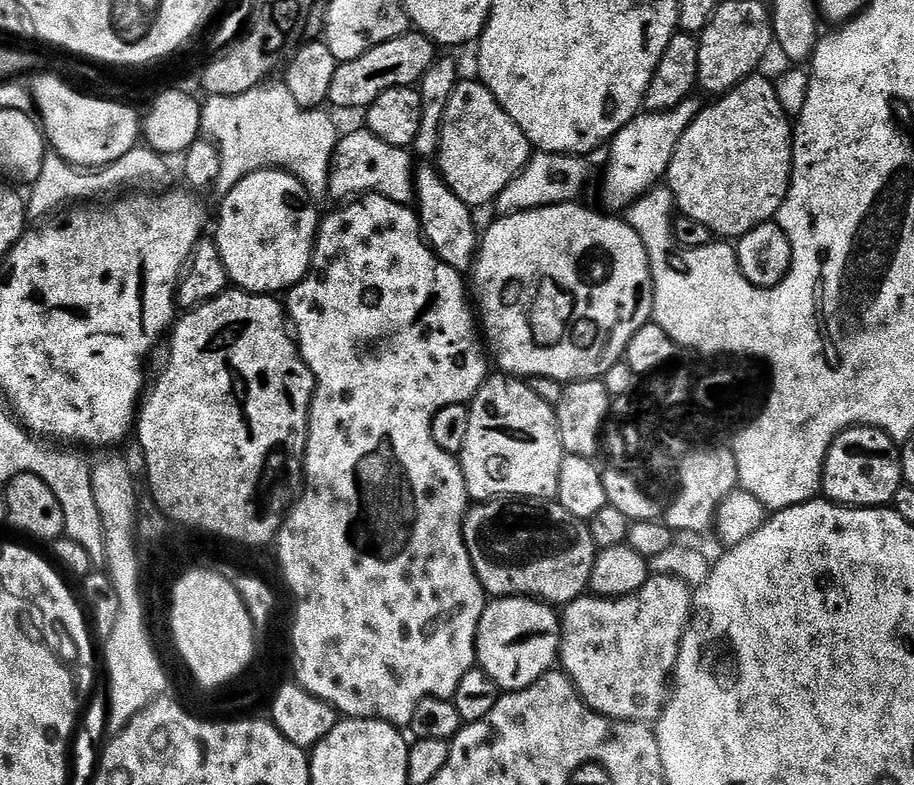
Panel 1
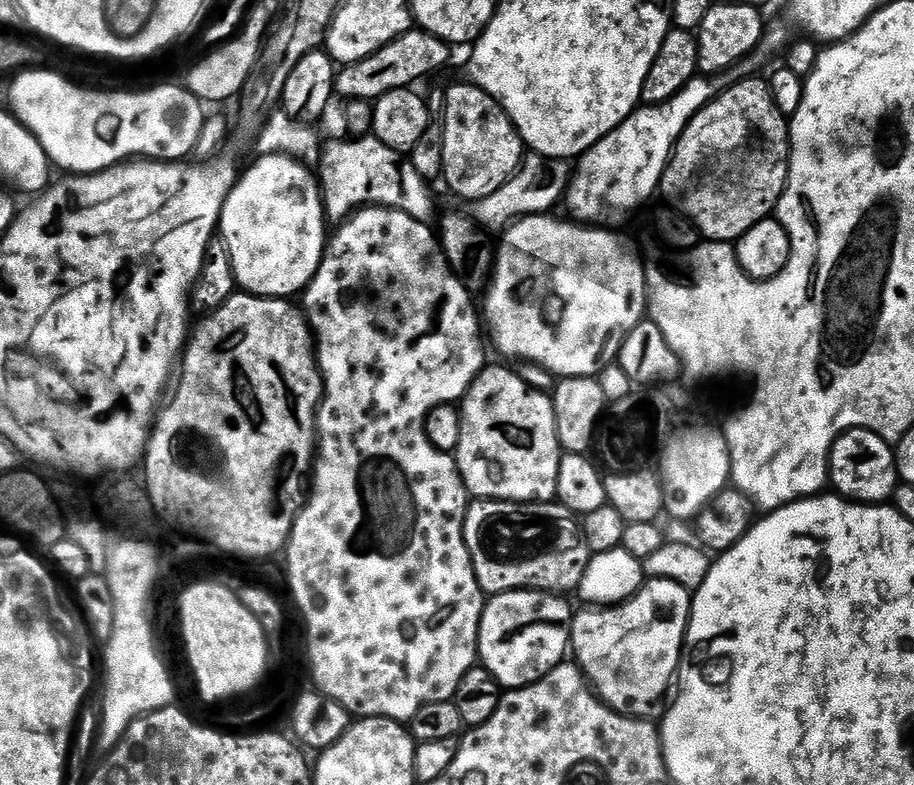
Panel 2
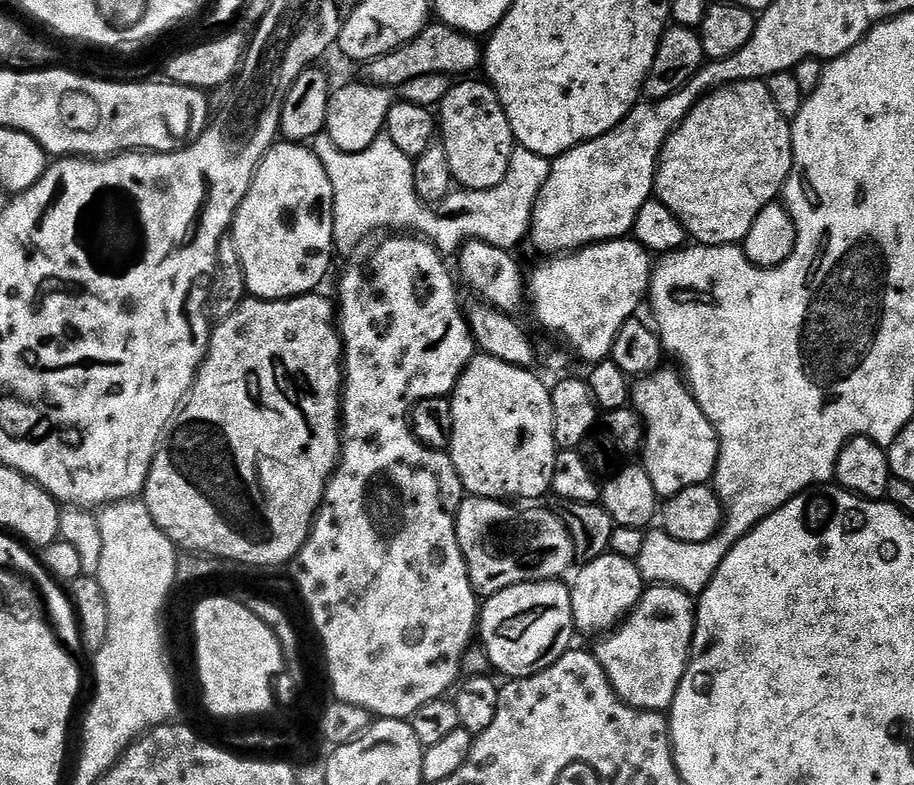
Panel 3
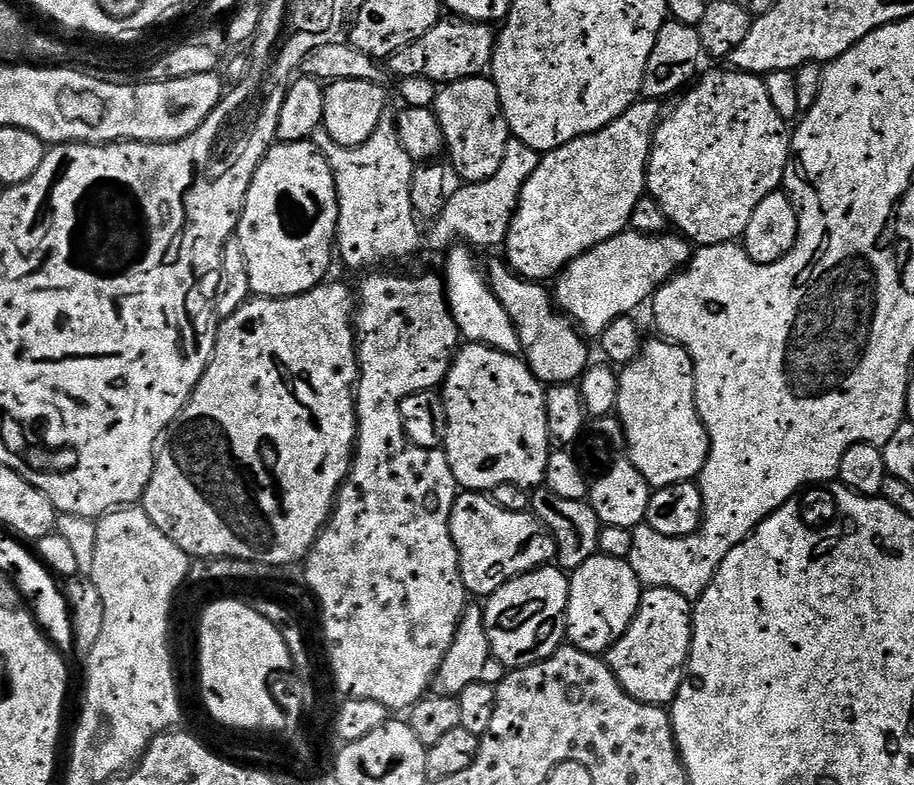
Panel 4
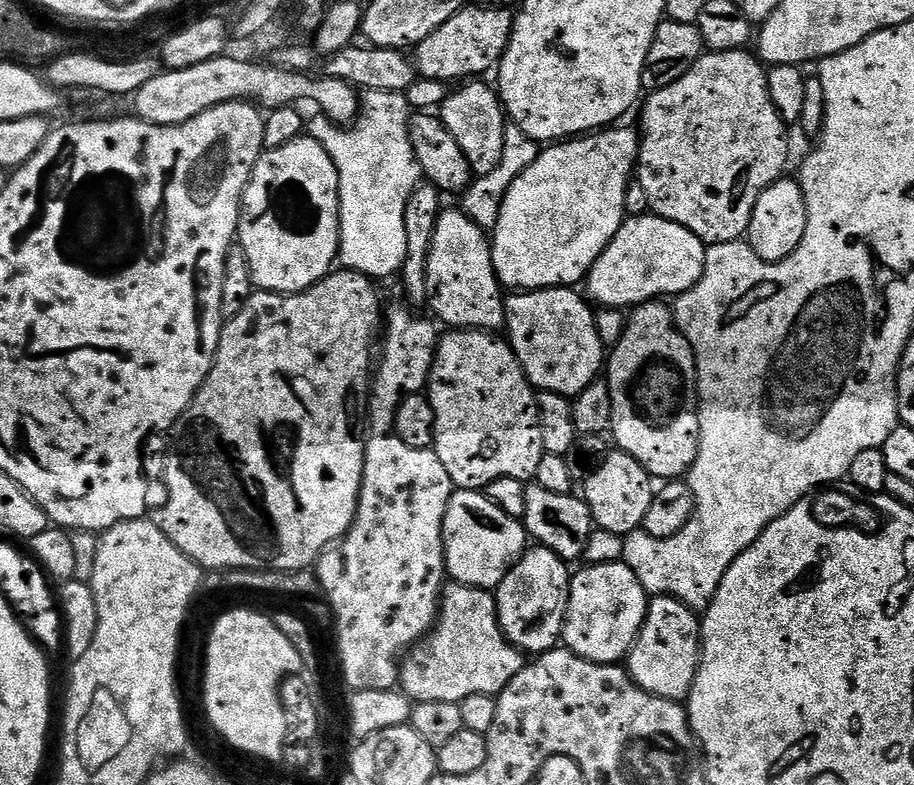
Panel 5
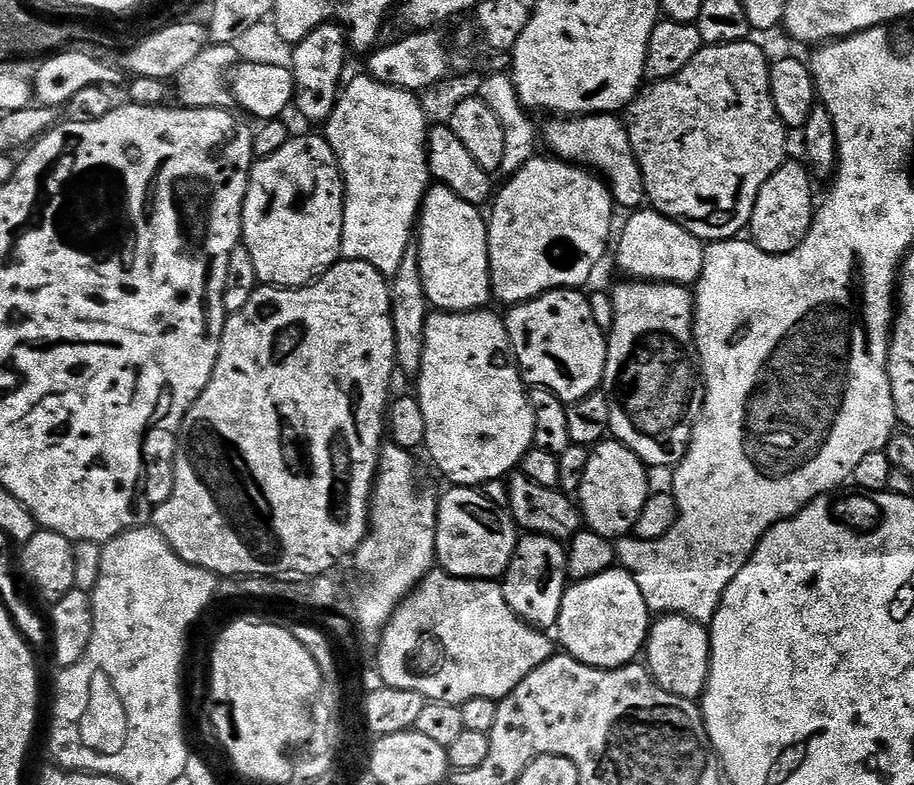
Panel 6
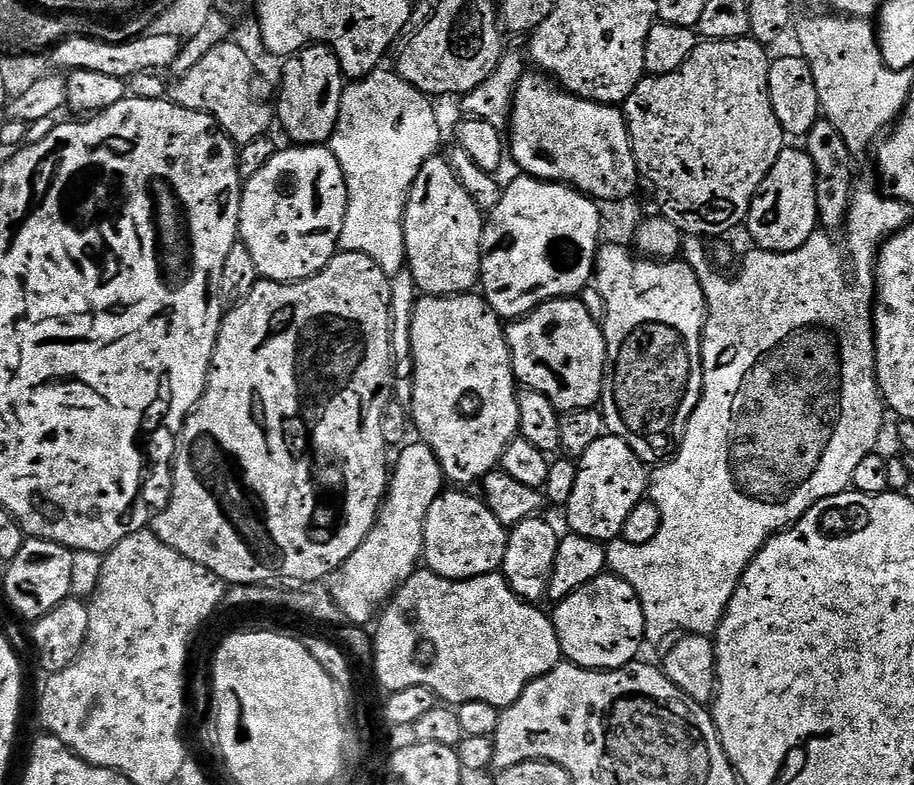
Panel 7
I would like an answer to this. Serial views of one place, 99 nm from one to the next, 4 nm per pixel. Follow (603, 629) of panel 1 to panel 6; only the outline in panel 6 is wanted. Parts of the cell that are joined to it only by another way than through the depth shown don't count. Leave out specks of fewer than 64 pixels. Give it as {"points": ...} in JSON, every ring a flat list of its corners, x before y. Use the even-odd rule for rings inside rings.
{"points":[[671,614,661,615,651,621,642,660,648,673,658,686,662,686,662,690,678,698,699,701,708,681,711,657,712,638,709,629,701,621]]}

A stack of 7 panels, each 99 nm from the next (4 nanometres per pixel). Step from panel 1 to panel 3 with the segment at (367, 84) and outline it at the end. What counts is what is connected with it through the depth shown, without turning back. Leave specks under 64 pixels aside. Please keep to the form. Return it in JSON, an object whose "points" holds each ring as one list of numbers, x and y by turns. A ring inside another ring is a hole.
{"points":[[439,22,429,23,427,28,422,30,422,34,418,34,418,38,414,38,409,44,402,45,398,50,394,50,390,54,382,54,376,60,369,60,363,65,367,83,374,84,380,88,388,88,398,90,403,84,408,84,411,80,420,80,423,76,456,76,452,78,460,78,465,74,472,72,481,67,482,64,482,48,473,37,468,36,465,32,454,30,450,26]]}

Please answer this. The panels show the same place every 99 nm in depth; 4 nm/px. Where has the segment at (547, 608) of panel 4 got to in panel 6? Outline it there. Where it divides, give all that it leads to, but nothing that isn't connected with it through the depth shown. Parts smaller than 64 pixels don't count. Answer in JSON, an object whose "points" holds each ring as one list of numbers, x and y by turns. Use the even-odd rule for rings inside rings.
{"points":[[531,534,521,535,517,539,514,558,510,558,510,566,502,577,506,602,510,602,510,610,514,610,514,614,541,630,555,629,562,610,564,589,569,583,568,554,561,541]]}

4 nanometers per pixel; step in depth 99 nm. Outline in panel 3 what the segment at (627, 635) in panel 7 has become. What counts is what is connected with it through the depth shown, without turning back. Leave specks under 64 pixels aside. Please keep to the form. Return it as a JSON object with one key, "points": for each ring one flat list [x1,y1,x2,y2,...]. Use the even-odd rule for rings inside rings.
{"points":[[615,554,594,558,579,569,576,581,571,581,572,613,577,629,584,632,607,633,615,629,628,613,640,603,646,591,646,581,640,577,635,560,627,560]]}

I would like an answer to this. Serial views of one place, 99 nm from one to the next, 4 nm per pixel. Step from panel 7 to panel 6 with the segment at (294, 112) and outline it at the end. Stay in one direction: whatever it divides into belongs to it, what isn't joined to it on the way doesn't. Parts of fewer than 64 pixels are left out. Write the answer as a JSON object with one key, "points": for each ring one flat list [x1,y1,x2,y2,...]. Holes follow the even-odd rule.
{"points":[[334,22,316,27,293,47,290,68,294,74,294,106,306,119,321,123,332,115,343,81,346,50,348,51,347,35,344,29]]}

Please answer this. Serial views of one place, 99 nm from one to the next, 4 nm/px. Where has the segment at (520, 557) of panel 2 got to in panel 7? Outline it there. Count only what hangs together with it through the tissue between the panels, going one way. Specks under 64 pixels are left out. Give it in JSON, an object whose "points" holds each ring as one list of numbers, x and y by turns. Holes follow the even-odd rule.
{"points":[[444,490,425,518,423,563,427,571,451,580,469,580,500,572,504,567,509,529,494,518,479,495,467,496,464,490]]}

